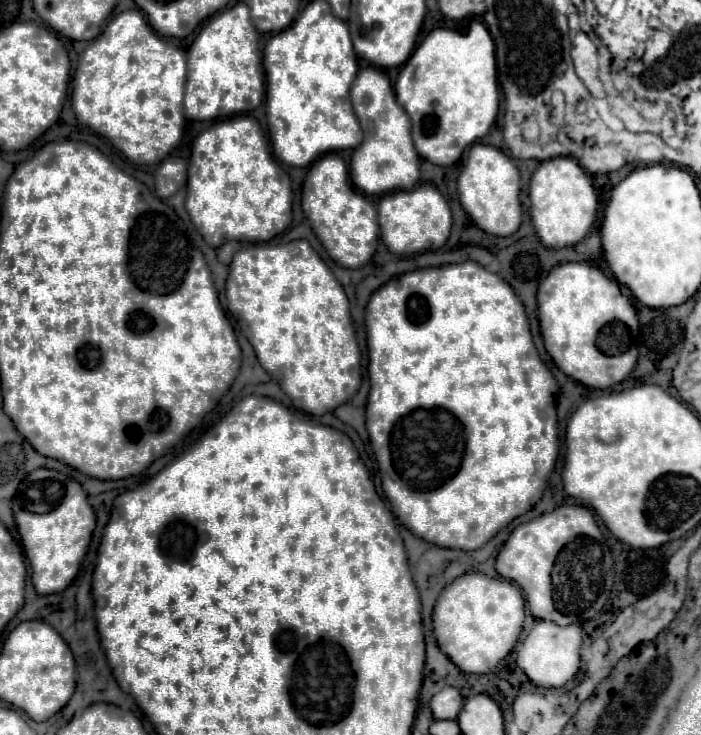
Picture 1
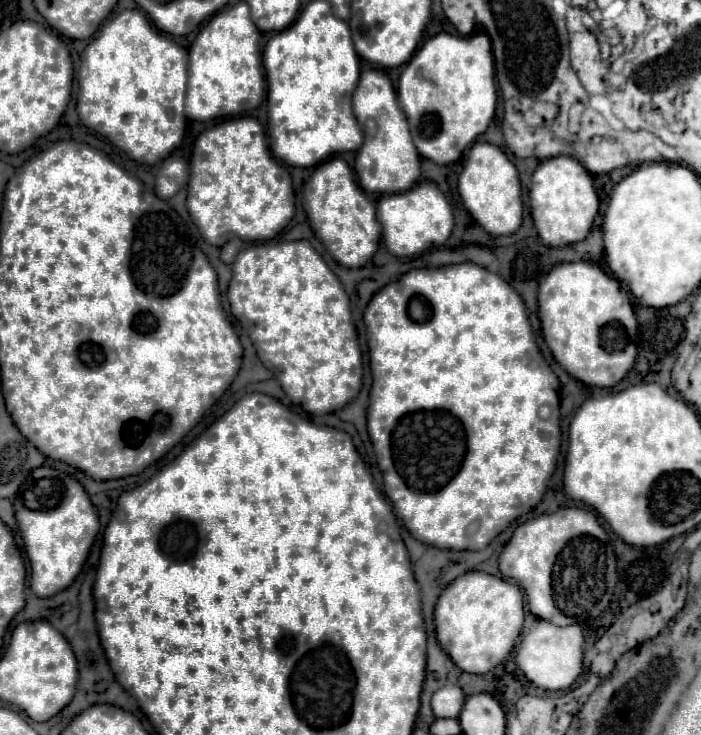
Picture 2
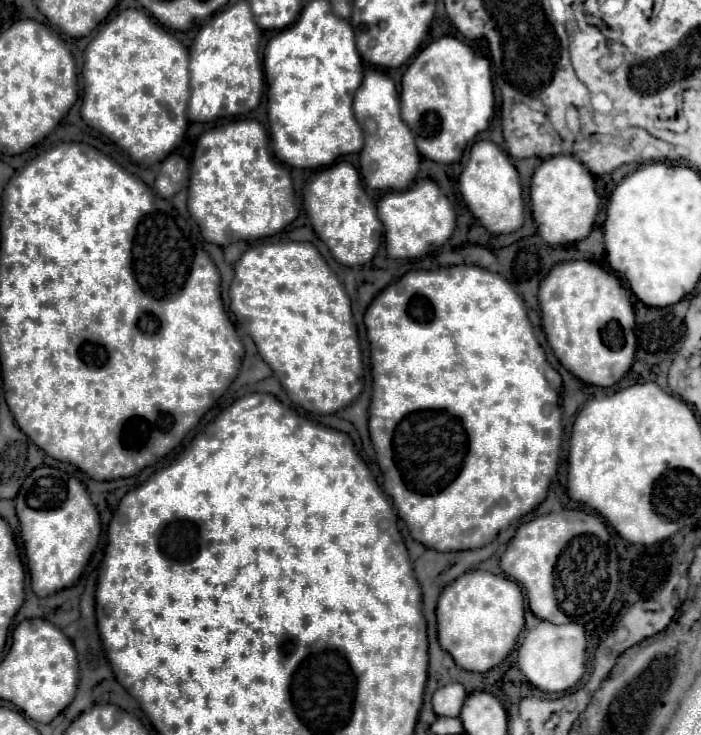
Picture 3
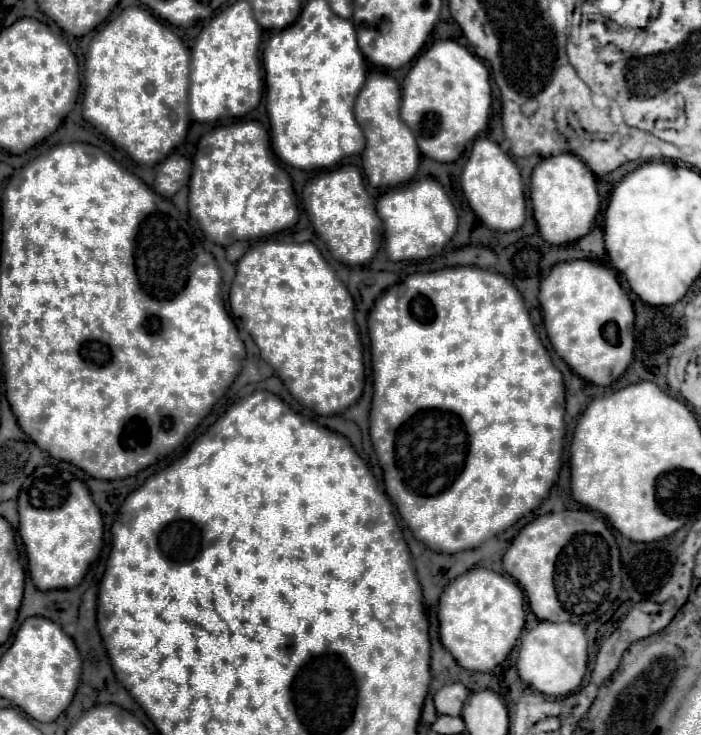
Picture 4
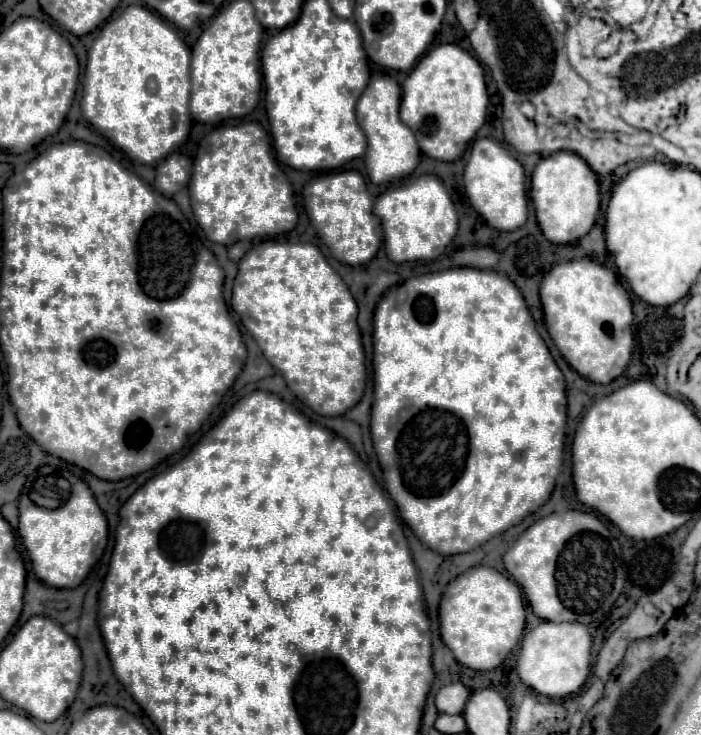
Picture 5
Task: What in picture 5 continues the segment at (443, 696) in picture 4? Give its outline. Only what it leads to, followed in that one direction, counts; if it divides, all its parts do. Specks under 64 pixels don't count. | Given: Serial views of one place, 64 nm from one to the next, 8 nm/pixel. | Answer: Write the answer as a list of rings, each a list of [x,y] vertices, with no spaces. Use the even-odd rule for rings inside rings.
[[[462,682],[448,684],[436,694],[436,708],[440,714],[462,714],[464,704],[470,696],[470,690]]]

